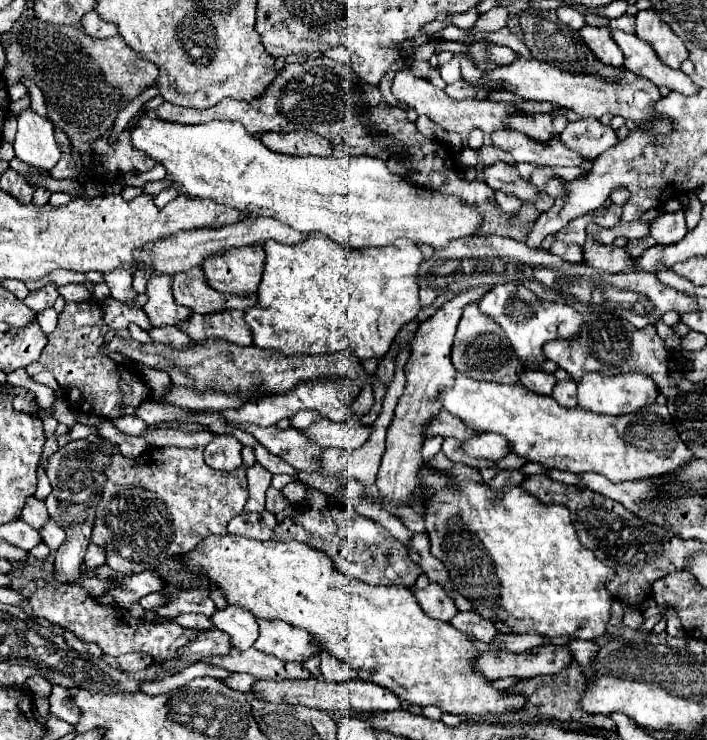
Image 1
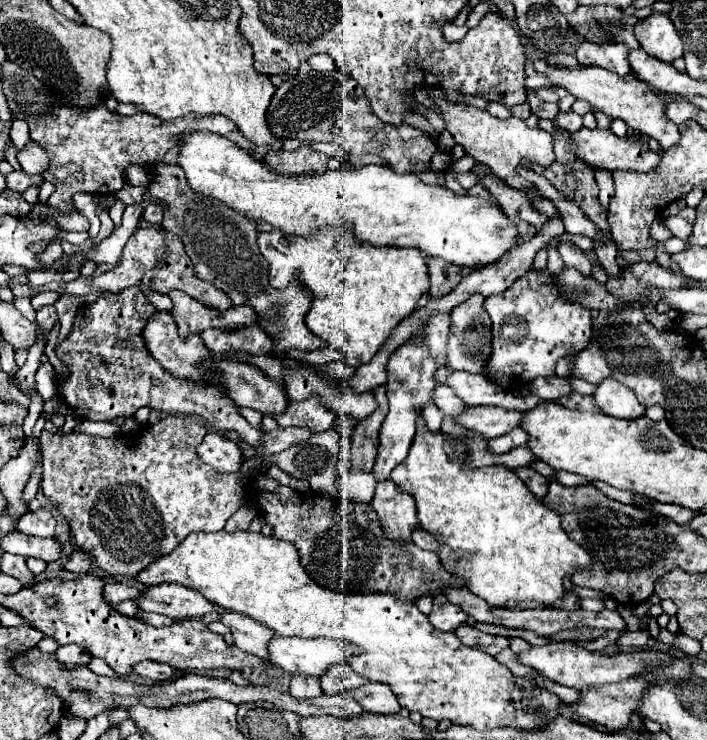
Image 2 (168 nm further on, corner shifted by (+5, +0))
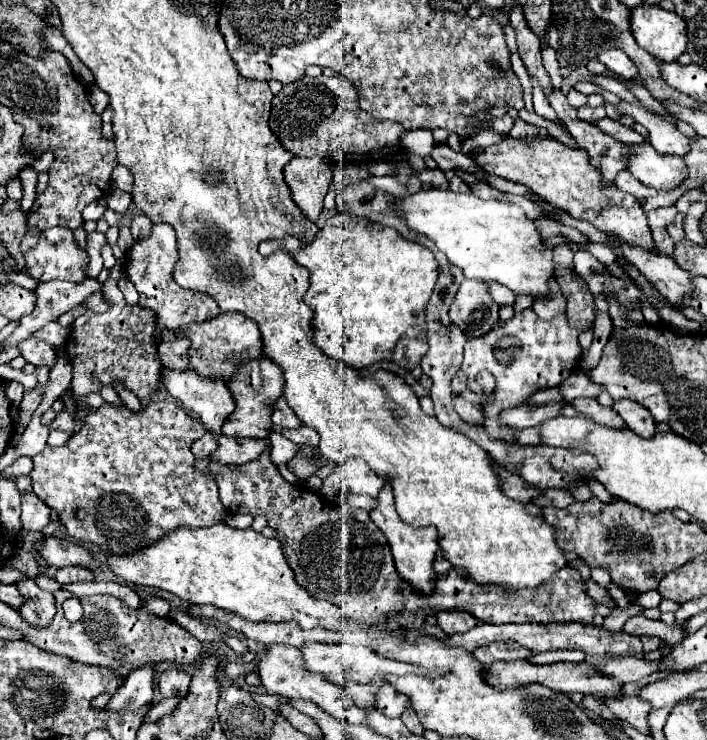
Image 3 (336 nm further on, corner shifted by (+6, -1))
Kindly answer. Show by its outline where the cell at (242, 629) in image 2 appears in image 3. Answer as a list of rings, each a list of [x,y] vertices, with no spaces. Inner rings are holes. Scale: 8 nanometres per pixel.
[[[270,645],[266,649],[266,655],[260,659],[258,665],[258,675],[262,677],[262,683],[266,687],[266,693],[276,693],[276,695],[284,695],[288,699],[304,699],[304,701],[312,701],[314,705],[318,705],[322,711],[326,711],[328,715],[332,715],[334,719],[338,719],[340,723],[366,723],[366,711],[356,707],[356,703],[352,701],[350,693],[346,691],[344,685],[336,685],[330,683],[328,679],[320,677],[320,673],[312,673],[308,669],[304,669],[304,661],[302,661],[302,653],[296,647],[286,647],[286,645]]]

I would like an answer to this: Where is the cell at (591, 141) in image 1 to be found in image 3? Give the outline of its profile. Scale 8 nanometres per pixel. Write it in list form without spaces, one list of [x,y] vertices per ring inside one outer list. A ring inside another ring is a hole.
[[[648,141],[632,145],[628,171],[644,185],[660,191],[676,189],[688,177],[688,169],[682,157],[668,157],[656,153]]]

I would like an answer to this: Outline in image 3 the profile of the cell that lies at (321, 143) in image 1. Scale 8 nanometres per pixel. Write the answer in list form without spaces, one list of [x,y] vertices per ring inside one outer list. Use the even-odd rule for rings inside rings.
[[[294,157],[284,169],[284,179],[292,191],[294,203],[316,223],[332,179],[330,163],[320,157]]]

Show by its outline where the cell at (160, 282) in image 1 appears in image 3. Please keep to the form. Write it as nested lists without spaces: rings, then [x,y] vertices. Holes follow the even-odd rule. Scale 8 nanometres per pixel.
[[[164,369],[162,381],[164,381],[168,393],[174,399],[178,399],[184,409],[192,411],[202,421],[206,431],[210,431],[212,435],[220,435],[220,429],[222,429],[224,421],[234,411],[232,393],[228,391],[228,387],[222,381],[208,381],[204,377],[198,377],[196,371],[170,371],[170,369]]]

